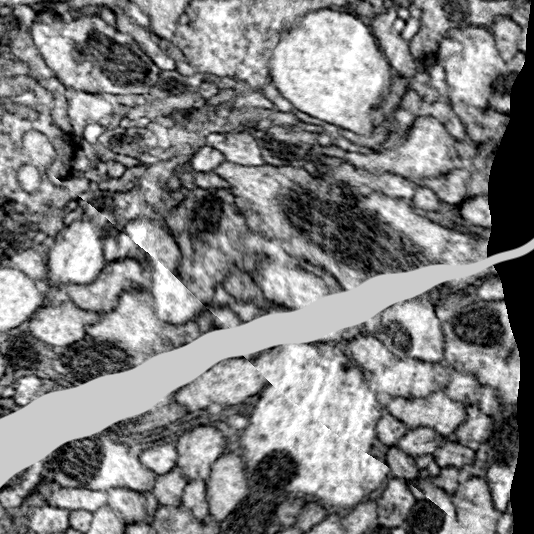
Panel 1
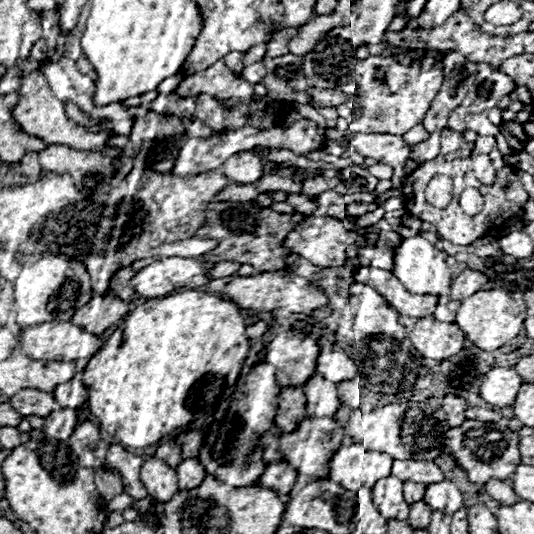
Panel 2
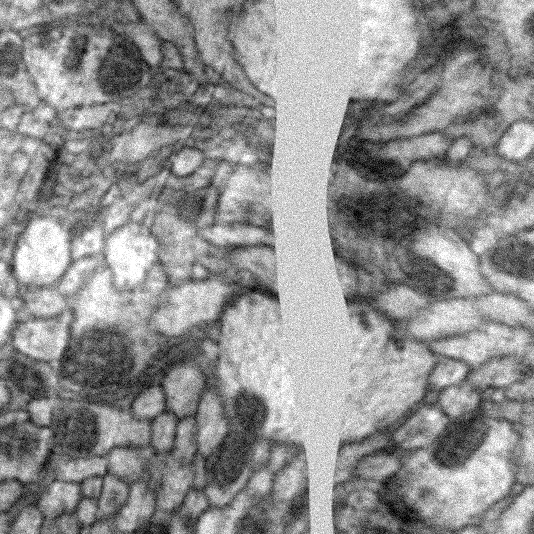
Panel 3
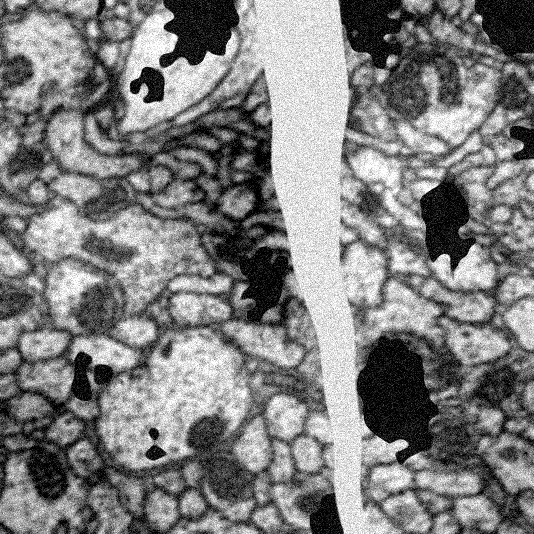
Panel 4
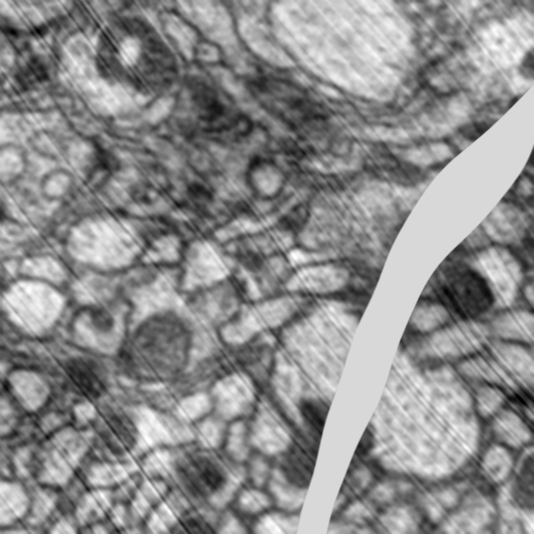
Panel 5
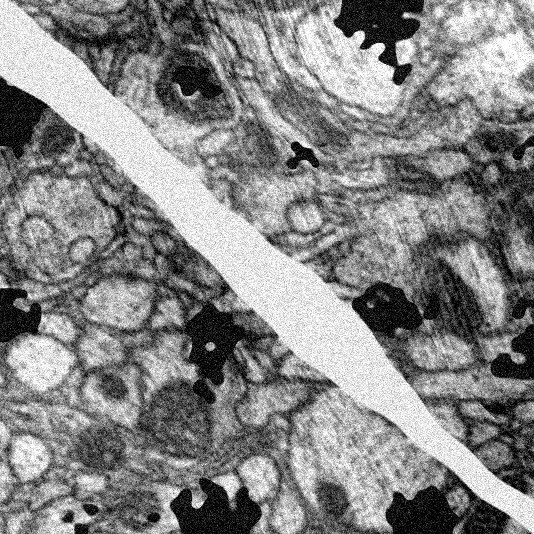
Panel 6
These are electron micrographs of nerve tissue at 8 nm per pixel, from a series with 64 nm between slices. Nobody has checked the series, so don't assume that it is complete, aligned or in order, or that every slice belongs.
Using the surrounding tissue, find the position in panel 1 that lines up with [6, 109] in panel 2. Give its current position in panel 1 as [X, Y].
[459, 157]

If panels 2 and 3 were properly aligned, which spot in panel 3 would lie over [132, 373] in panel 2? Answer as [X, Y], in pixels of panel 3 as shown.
[380, 369]

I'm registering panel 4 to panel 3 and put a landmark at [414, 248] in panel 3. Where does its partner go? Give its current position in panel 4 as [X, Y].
[94, 283]

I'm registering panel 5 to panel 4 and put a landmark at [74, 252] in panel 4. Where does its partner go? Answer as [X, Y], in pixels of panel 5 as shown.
[493, 241]

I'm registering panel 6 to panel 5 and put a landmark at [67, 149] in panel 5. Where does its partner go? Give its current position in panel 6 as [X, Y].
[93, 217]

